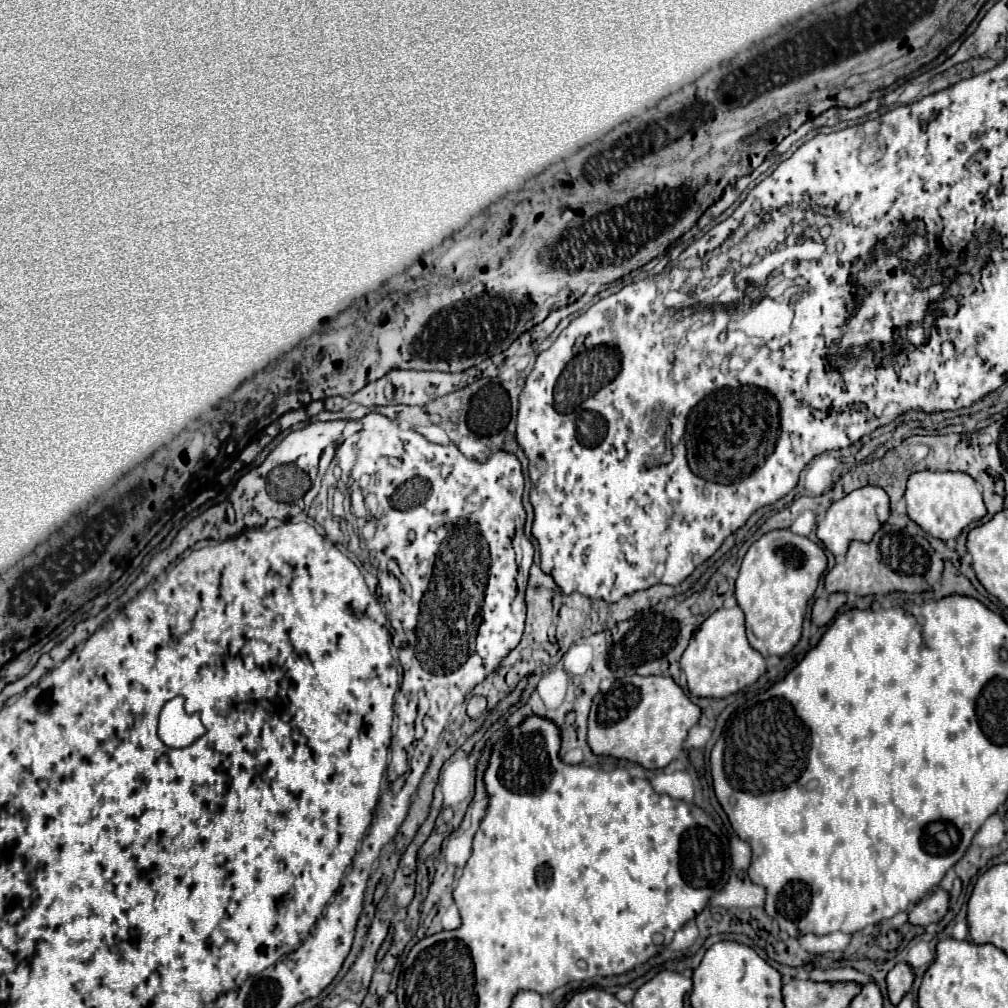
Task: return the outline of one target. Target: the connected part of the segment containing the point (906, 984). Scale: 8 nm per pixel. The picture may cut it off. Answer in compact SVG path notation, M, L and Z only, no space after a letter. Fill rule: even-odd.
M896 963L888 975L886 975L886 985L888 985L888 999L892 1005L898 1005L900 999L908 993L912 987L914 973L906 963Z

